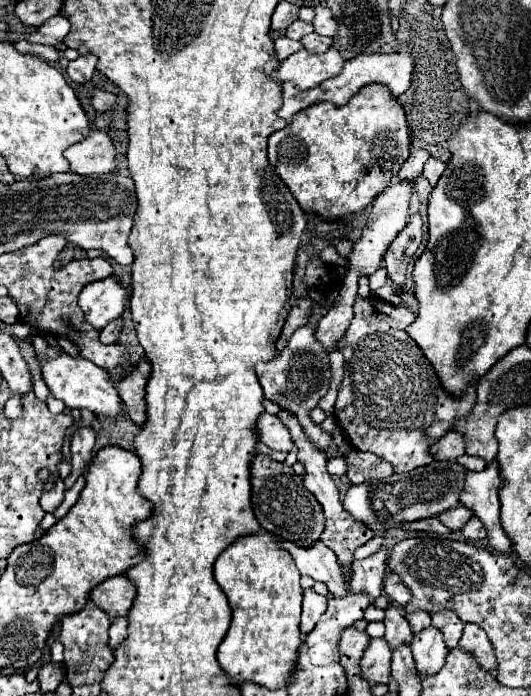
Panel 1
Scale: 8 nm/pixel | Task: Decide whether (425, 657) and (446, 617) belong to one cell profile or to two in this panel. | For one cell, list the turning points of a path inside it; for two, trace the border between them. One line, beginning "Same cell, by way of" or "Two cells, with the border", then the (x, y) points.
Two cells, with the border (431, 625), (435, 626), (437, 629), (440, 629), (441, 635), (444, 637), (444, 642), (446, 643), (446, 648), (449, 651)

